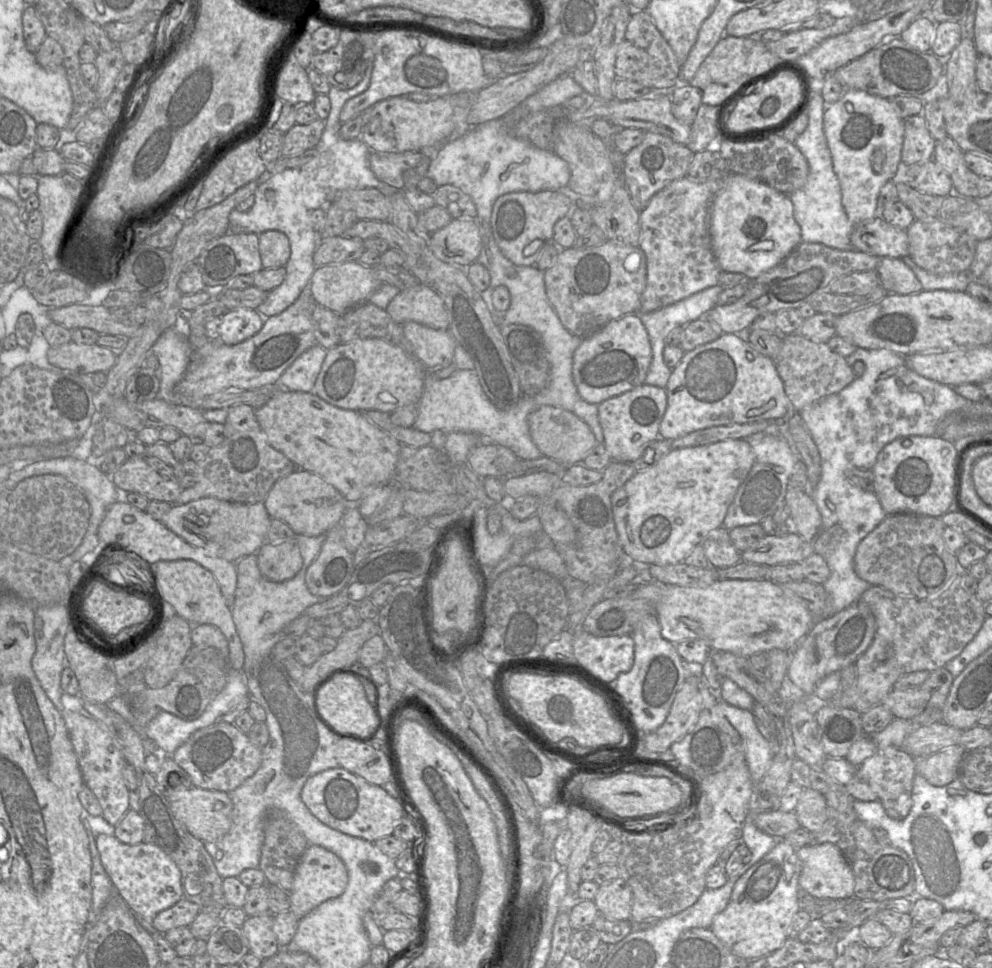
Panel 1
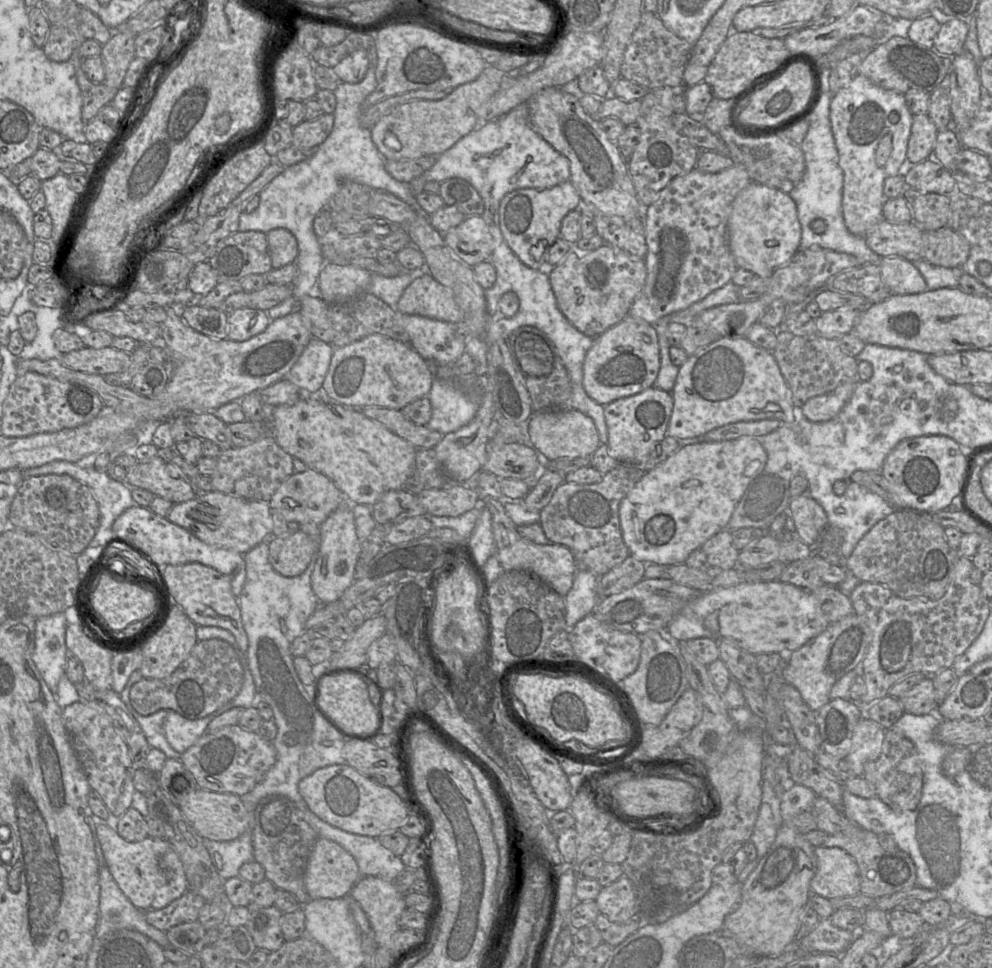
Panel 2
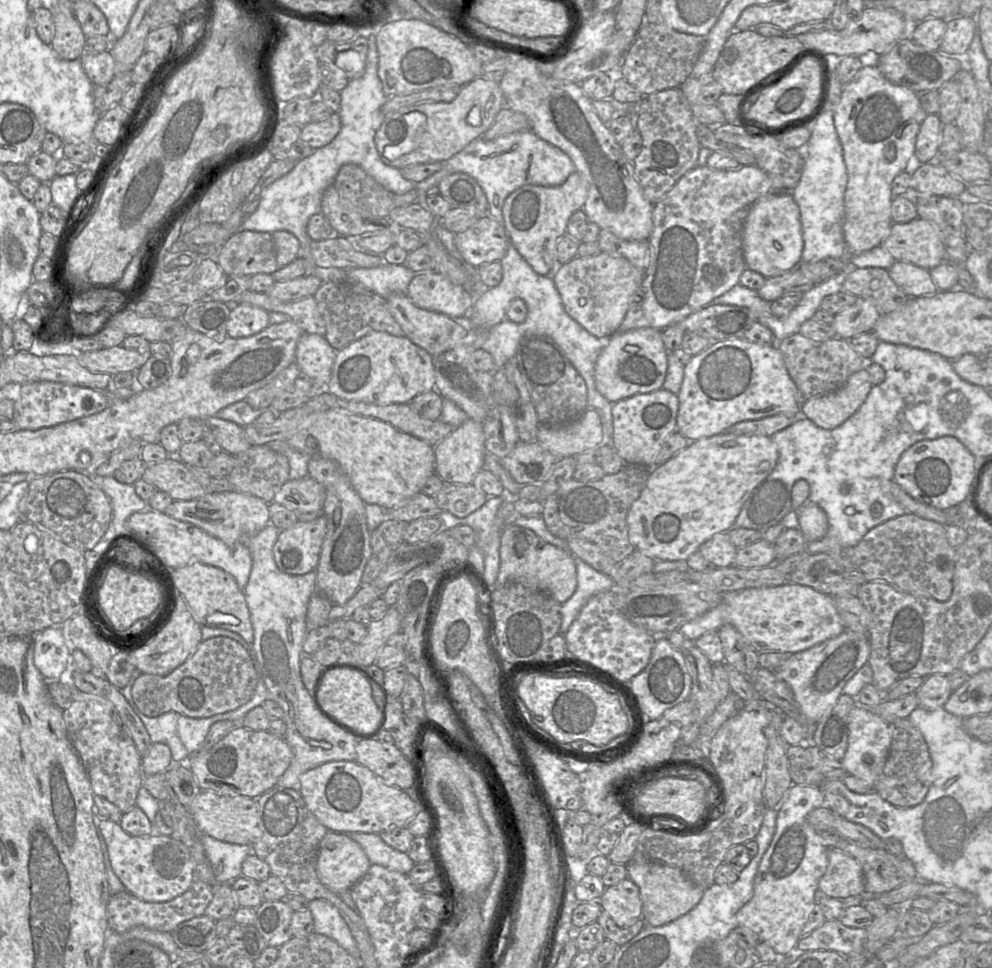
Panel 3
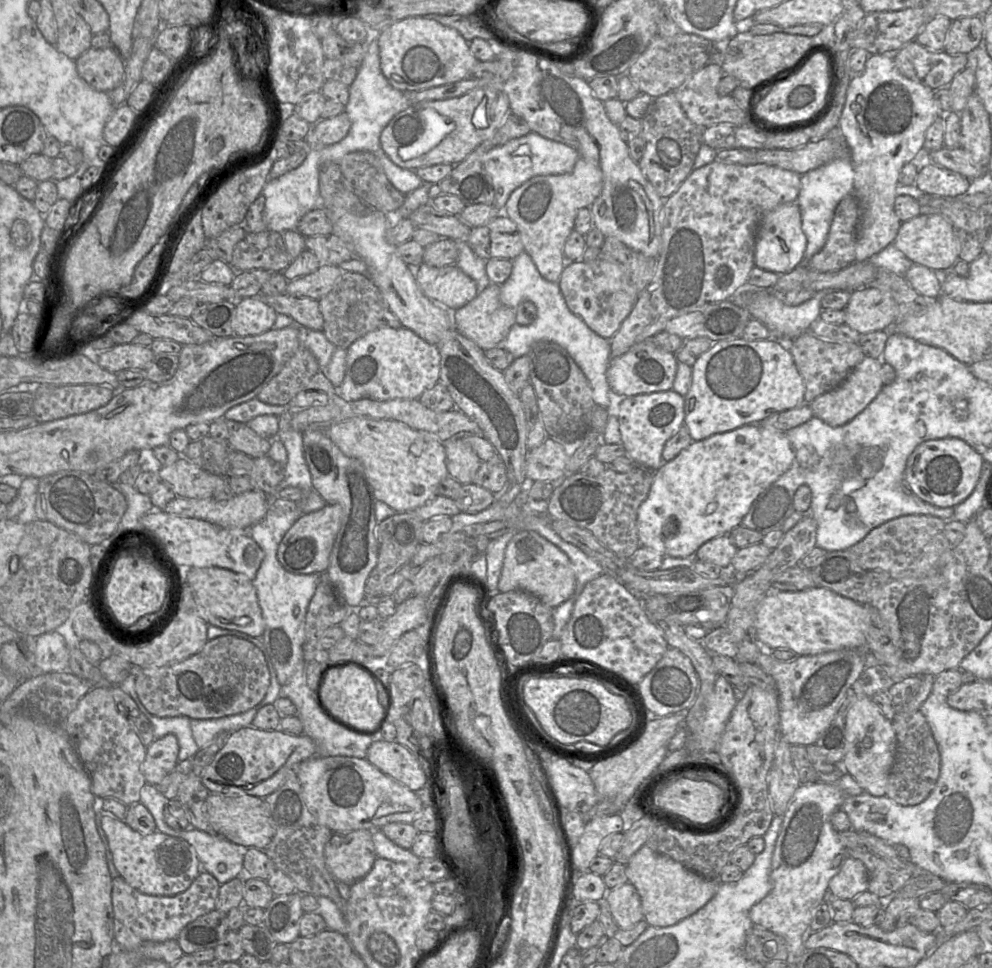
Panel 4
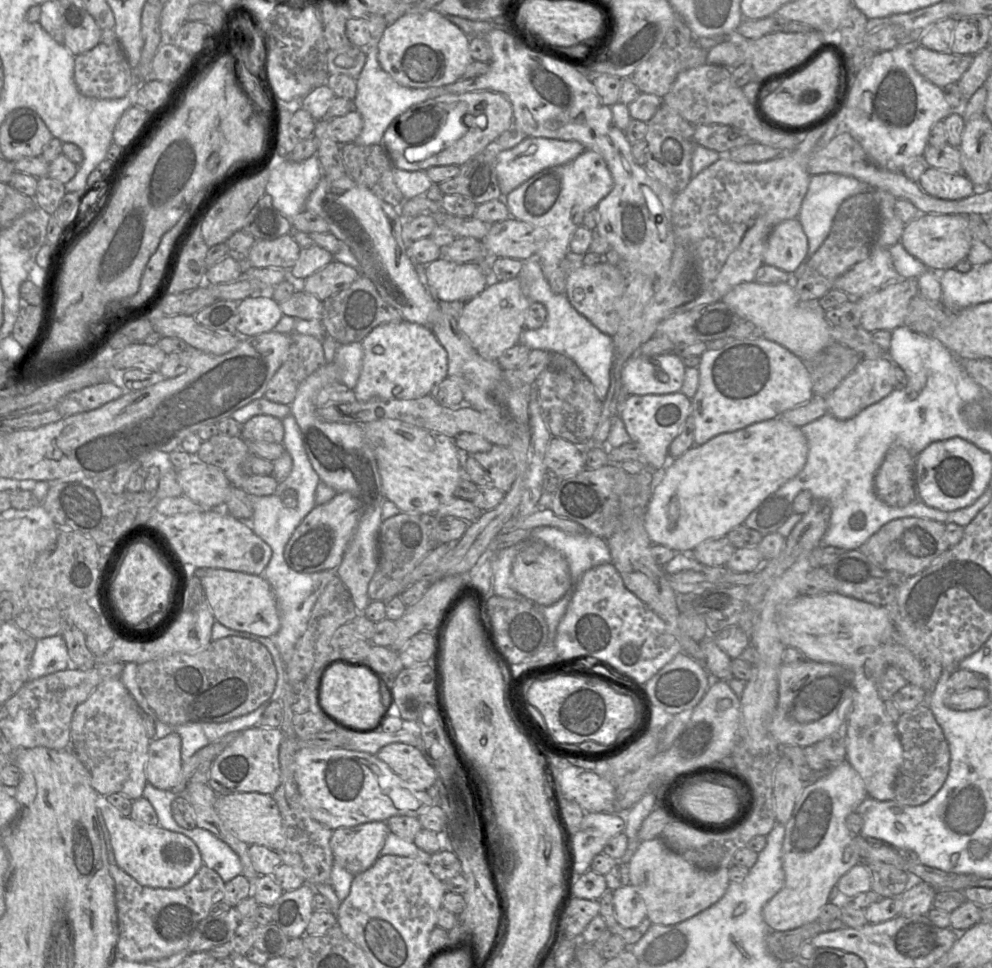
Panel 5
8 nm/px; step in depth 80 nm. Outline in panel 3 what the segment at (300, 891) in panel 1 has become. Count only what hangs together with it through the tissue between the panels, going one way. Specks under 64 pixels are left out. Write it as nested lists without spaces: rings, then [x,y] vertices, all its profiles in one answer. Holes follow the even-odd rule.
[[[329,831],[319,844],[319,879],[336,894],[350,890],[370,866],[371,862],[362,847],[348,834]]]

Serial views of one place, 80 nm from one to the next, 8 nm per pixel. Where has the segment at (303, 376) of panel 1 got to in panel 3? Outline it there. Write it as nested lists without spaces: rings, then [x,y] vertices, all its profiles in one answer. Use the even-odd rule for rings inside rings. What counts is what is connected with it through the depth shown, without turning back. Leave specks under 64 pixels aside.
[[[303,332],[297,344],[294,362],[299,366],[302,375],[326,387],[337,352],[324,336]]]

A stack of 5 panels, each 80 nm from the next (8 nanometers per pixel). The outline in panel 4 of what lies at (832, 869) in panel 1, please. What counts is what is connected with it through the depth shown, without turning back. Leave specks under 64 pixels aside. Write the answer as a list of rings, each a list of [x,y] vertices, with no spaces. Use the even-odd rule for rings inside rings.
[[[851,856],[844,860],[840,871],[829,881],[831,896],[853,900],[856,895],[868,890],[869,873],[864,864]]]

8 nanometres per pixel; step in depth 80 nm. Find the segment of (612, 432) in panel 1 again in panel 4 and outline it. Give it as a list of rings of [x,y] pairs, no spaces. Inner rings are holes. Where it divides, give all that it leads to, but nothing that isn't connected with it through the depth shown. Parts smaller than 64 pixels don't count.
[[[674,390],[658,391],[619,398],[613,414],[619,421],[621,444],[626,456],[636,466],[652,471],[663,465],[662,451],[665,443],[673,437],[684,424],[685,398]]]

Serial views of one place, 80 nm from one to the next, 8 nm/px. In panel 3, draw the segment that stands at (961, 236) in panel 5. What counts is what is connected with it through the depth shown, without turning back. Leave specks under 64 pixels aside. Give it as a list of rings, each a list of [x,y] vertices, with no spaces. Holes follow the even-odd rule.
[[[919,217],[909,222],[893,223],[889,236],[881,246],[895,260],[909,262],[927,270],[931,270],[946,260],[946,249],[937,228],[931,222]]]

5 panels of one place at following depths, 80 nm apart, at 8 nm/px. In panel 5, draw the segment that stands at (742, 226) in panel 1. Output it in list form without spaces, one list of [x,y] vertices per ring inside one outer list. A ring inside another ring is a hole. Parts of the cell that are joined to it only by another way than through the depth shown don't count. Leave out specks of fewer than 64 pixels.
[[[798,218],[784,220],[773,228],[767,238],[763,252],[763,264],[792,273],[802,262],[807,261],[807,252],[808,239]]]

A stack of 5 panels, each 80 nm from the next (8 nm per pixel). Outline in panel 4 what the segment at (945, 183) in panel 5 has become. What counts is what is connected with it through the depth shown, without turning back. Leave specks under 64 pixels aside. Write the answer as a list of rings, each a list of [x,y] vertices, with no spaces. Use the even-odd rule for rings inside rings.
[[[929,164],[922,168],[914,183],[924,194],[942,197],[965,195],[970,184],[966,177],[937,164]]]

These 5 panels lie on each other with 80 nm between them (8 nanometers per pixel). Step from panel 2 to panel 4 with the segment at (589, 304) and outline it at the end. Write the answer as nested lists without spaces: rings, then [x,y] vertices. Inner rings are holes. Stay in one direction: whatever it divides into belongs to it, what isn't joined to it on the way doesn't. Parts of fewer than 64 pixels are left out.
[[[602,257],[592,262],[573,261],[566,264],[560,275],[558,285],[569,310],[581,318],[592,331],[609,340],[628,317],[637,299],[637,291],[624,267]]]

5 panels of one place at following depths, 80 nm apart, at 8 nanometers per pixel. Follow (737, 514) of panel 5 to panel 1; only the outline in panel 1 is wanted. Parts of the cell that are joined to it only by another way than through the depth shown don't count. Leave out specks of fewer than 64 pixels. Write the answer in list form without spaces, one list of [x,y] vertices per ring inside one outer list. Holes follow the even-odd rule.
[[[747,439],[672,449],[655,465],[638,471],[611,496],[619,543],[634,564],[684,561],[707,534],[723,526],[728,507],[748,475],[755,454]]]

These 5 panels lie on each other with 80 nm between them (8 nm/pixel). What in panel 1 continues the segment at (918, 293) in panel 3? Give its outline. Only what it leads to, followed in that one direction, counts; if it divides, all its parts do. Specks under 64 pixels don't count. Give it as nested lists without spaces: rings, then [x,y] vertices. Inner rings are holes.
[[[880,258],[876,271],[880,284],[890,294],[909,295],[923,290],[914,272],[900,258]]]

